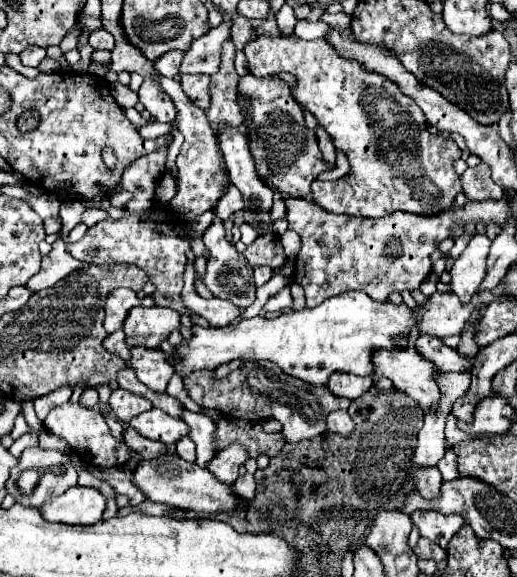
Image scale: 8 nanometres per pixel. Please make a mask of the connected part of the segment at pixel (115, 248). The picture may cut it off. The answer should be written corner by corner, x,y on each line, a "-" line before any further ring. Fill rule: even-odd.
158,149
146,157
140,157
138,161
134,161
122,175
122,183
120,187
114,191
130,191
134,197
132,201
126,205
126,217
122,221
102,221
94,227
88,229
88,233
76,241
76,243
68,243
68,253
72,253
72,257
84,261
84,263
96,263
102,265
106,263
132,263
138,265
140,269
144,269
148,273
150,283
156,285
156,293
152,295
156,305
162,307
170,307
174,311
178,311
180,315
186,317
196,317
196,313
188,311
182,303
182,273
184,273
184,265
186,265
186,249
190,249
188,241
184,241
178,235
178,219
176,215
166,209
162,203
158,203
154,199
154,187
156,181
160,179
160,175
164,173
164,161
166,161
166,149
-
152,213
162,215
162,221
148,221
146,217

